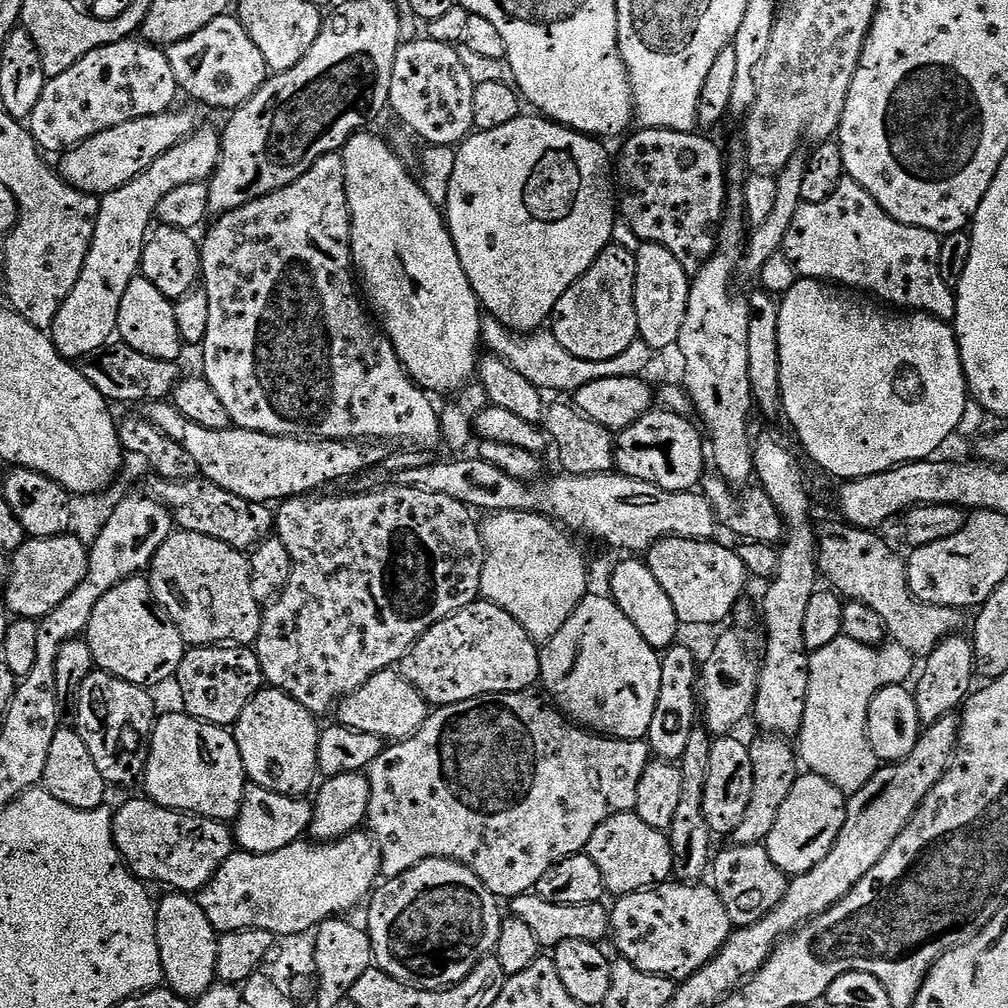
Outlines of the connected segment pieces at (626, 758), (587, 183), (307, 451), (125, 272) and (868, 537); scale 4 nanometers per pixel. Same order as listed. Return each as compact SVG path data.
M535 691L526 692L495 692L489 696L479 696L478 698L470 698L466 702L458 702L457 704L445 704L437 707L435 711L424 719L424 724L419 728L413 736L407 736L404 740L398 740L389 743L385 747L382 754L378 754L378 758L374 758L374 762L366 770L368 781L370 782L370 806L368 807L368 818L366 821L367 831L380 847L380 874L384 880L393 880L398 878L406 870L410 870L414 866L418 866L424 860L433 860L434 858L442 858L443 860L457 860L459 864L464 864L474 875L479 878L486 886L486 890L490 890L493 896L497 898L511 898L514 896L523 896L531 893L536 887L538 878L542 878L542 874L546 874L546 870L550 870L552 864L562 862L571 856L581 855L587 849L590 842L590 834L594 834L594 830L598 830L598 826L602 826L602 822L606 822L606 818L614 818L614 814L622 814L623 812L633 811L636 807L636 799L638 798L638 781L642 779L642 774L646 770L650 759L650 749L644 740L617 740L603 734L593 734L591 731L585 730L583 727L577 726L563 712L557 710L543 695L535 696Z
M521 114L514 122L506 122L506 126L498 126L498 130L473 131L472 135L455 149L456 161L454 174L450 178L449 198L446 205L446 223L448 233L452 236L454 246L458 250L458 258L462 262L462 270L466 270L466 278L476 292L483 311L511 328L516 333L534 333L545 327L551 317L558 298L582 273L598 258L598 254L608 244L613 243L612 231L618 223L618 196L614 191L614 160L603 148L599 139L585 136L563 124L555 123L543 115Z
M153 400L142 408L143 415L166 438L174 438L182 450L190 450L194 462L198 462L200 476L211 484L238 494L238 498L253 500L259 504L283 502L293 496L316 494L323 484L356 476L364 467L383 465L390 452L383 443L360 443L354 440L310 440L298 436L271 436L254 430L229 426L222 430L206 430L198 422L190 422L186 414L178 411L171 402Z
M197 127L181 144L166 150L166 154L162 154L162 158L155 160L146 171L100 200L94 238L86 254L82 274L78 274L74 290L70 290L66 302L62 302L62 310L58 310L50 329L52 345L65 360L83 361L85 356L105 347L117 335L116 323L122 298L130 282L137 279L140 272L140 259L146 237L154 224L156 208L170 190L178 190L178 186L186 186L190 182L211 180L220 161L220 137L217 129L215 132L212 128Z
M847 522L839 523L819 525L818 572L833 584L829 585L841 597L870 606L882 618L885 633L916 658L927 658L945 636L961 631L961 609L924 604L912 595L905 557L896 556L880 534L867 528L854 528Z

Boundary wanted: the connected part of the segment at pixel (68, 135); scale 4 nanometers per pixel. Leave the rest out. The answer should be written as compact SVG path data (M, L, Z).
M140 38L119 40L101 48L90 50L70 70L51 77L42 90L42 98L38 98L38 106L29 114L26 127L34 142L45 153L63 154L69 148L77 148L82 142L94 138L94 134L102 134L102 130L110 130L114 126L122 126L122 122L130 122L134 118L157 116L169 111L178 97L174 70L170 70L168 53L163 47L145 42Z

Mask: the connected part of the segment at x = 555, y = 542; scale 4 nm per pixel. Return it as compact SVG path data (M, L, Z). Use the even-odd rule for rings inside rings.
M498 512L483 521L484 569L480 583L480 596L494 606L506 610L537 642L547 642L566 626L570 614L589 595L588 564L580 548L571 540L573 537L561 525L536 512Z

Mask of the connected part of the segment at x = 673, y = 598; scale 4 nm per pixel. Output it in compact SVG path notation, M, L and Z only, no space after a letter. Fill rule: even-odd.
M668 536L653 544L646 553L648 569L658 578L658 586L666 590L681 625L720 624L736 611L744 587L750 583L746 566L735 547L727 548L711 540L687 540Z

